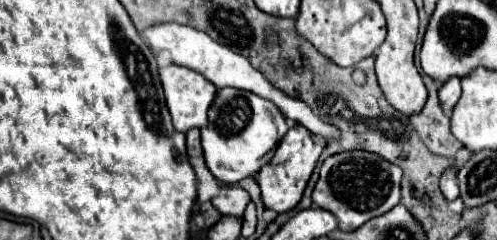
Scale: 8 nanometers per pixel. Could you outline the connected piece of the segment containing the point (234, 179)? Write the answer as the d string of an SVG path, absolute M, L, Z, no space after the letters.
M219 89L213 105L209 107L209 123L201 129L203 157L207 169L221 183L239 183L245 177L257 173L265 163L271 161L281 137L289 131L285 117L277 107L249 91L241 89Z

